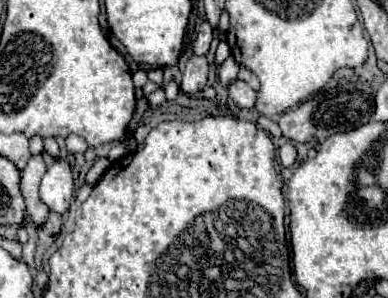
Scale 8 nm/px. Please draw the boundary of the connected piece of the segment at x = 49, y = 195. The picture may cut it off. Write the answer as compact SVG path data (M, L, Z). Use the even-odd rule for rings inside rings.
M59 157L53 161L53 165L45 171L39 187L41 201L57 213L65 213L71 205L75 189L75 175L67 159Z

